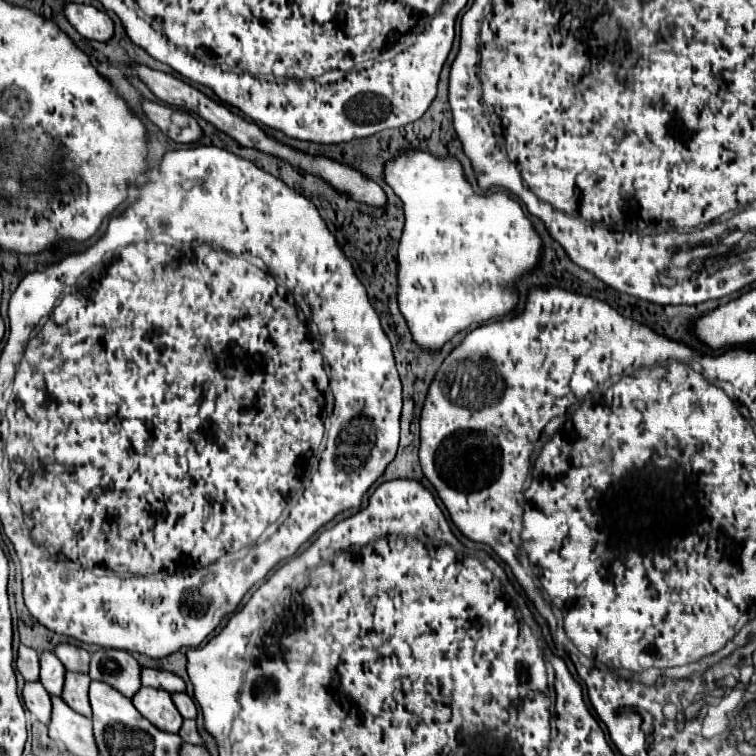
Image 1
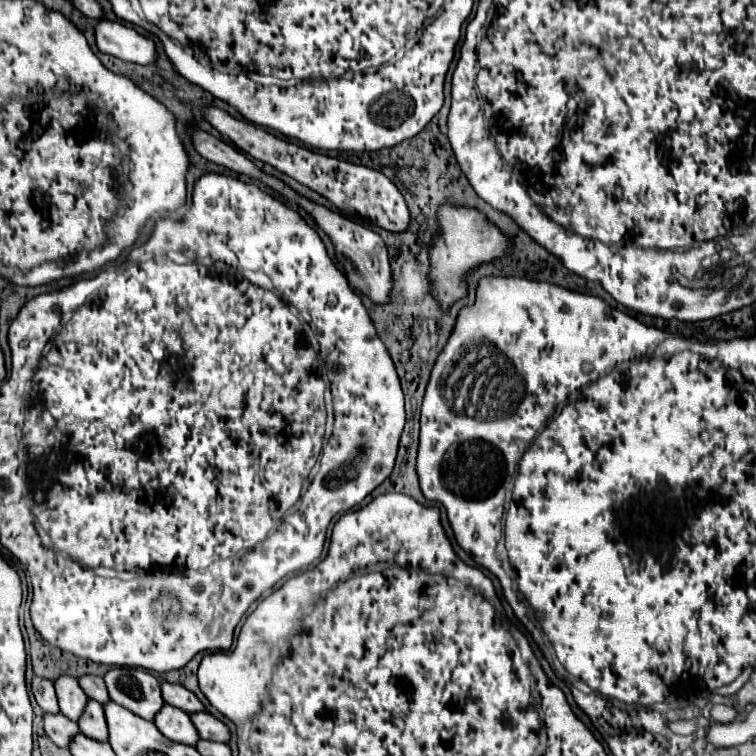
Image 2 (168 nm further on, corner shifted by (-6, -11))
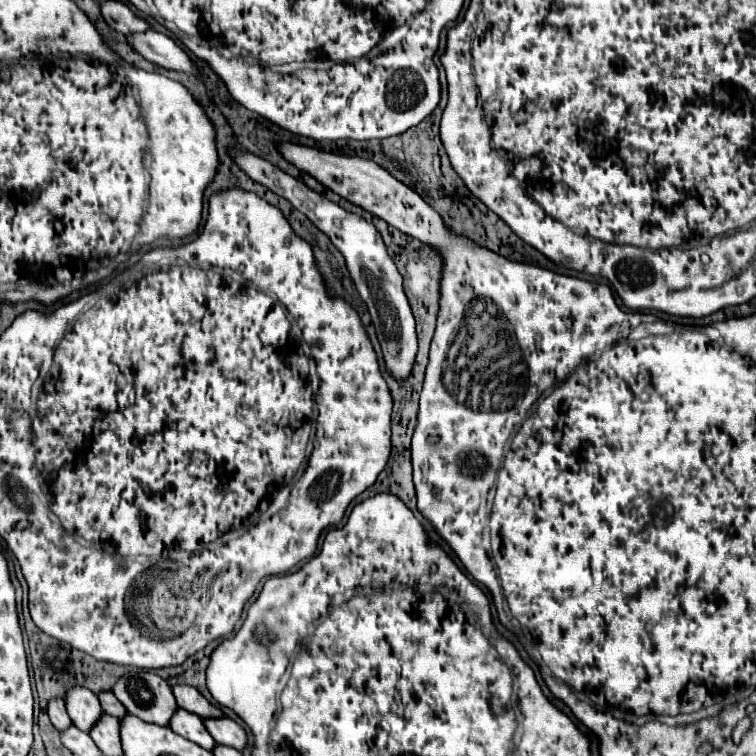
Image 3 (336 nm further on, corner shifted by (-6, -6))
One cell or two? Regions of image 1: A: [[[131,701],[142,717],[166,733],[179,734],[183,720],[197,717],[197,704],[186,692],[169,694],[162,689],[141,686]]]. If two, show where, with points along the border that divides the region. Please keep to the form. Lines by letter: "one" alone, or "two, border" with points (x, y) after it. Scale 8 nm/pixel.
A: two, border (171, 694), (170, 699), (183, 719)

